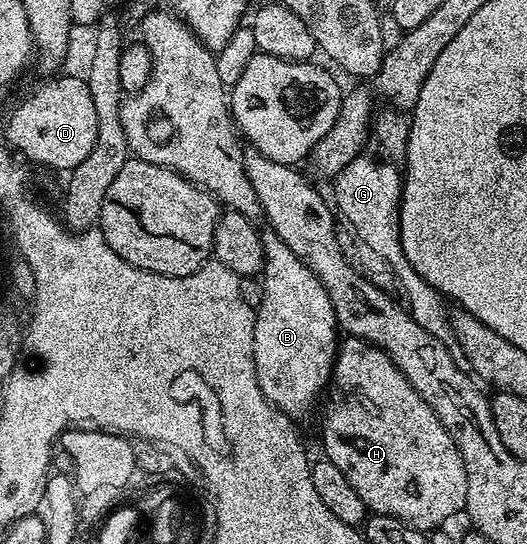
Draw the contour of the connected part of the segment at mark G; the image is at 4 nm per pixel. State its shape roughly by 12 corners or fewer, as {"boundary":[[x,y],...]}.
{"boundary":[[361,154],[333,177],[337,215],[386,265],[411,318],[460,370],[444,297],[412,270],[398,225],[403,173]]}

